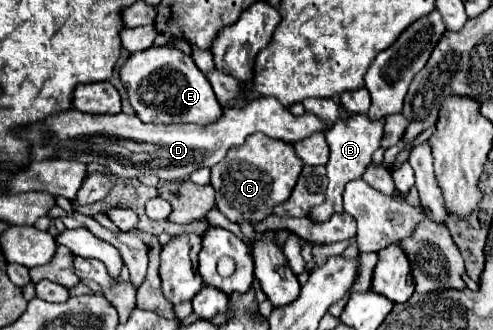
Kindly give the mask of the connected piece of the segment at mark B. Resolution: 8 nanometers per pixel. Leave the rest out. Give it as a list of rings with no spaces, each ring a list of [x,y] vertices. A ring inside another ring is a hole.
[[[348,114],[346,118],[340,118],[336,122],[336,126],[332,126],[326,132],[326,140],[330,146],[330,160],[326,164],[326,176],[328,176],[328,190],[326,190],[326,202],[312,208],[312,214],[308,214],[308,218],[318,220],[318,222],[326,222],[332,214],[342,212],[342,192],[344,186],[350,180],[356,180],[362,176],[362,172],[366,170],[366,166],[372,162],[372,154],[380,148],[380,140],[382,140],[382,132],[384,132],[384,120],[372,120],[368,114]]]

